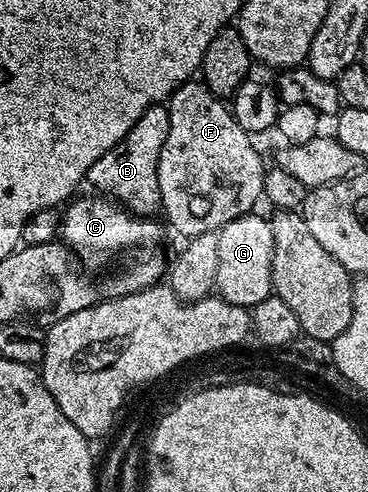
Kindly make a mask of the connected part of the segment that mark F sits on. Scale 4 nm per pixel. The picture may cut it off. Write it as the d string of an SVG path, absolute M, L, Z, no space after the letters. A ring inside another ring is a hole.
M190 79L188 81L183 82L179 88L177 88L171 96L169 96L169 100L167 102L167 108L169 110L169 118L171 119L171 131L167 131L167 143L163 143L163 151L159 151L159 195L161 196L161 213L163 214L164 220L167 222L169 220L169 225L174 229L175 232L181 236L181 239L188 239L190 237L194 237L195 235L203 235L204 233L217 233L225 224L231 223L232 220L239 219L241 216L247 216L252 214L254 210L258 207L257 200L260 202L263 197L263 179L265 178L265 170L267 168L266 162L261 162L261 153L259 150L253 146L254 138L247 131L243 131L243 127L239 127L239 123L235 123L235 119L233 118L233 110L230 108L228 104L222 98L216 97L213 92L206 87L204 80L201 79Z

